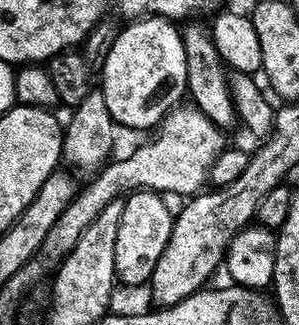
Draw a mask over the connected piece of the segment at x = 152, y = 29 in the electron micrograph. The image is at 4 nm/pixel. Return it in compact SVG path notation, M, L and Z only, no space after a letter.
M147 16L127 24L121 29L102 66L100 90L115 125L153 129L179 107L187 95L188 64L182 33L177 23L164 16Z

